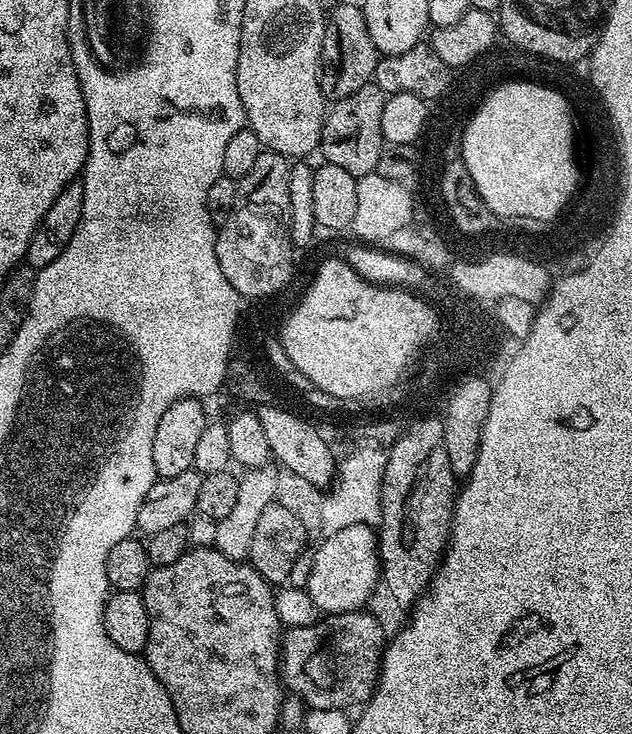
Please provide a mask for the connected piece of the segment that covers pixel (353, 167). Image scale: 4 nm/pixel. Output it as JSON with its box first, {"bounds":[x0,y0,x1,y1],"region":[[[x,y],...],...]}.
{"bounds":[319,82,386,178],"region":[[[375,82],[362,86],[362,90],[354,90],[346,98],[336,100],[335,103],[327,109],[322,134],[320,135],[319,155],[324,155],[323,159],[334,166],[340,166],[347,173],[359,178],[368,176],[371,172],[376,171],[378,158],[384,149],[384,135],[382,134],[382,106],[386,99],[386,94]]]}

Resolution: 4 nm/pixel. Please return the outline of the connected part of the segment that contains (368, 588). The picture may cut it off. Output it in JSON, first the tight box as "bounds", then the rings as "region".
{"bounds":[307,524,382,614],"region":[[[367,524],[346,526],[325,535],[318,547],[320,549],[313,555],[313,569],[307,586],[314,607],[324,614],[363,609],[376,584],[378,588],[382,580],[377,533]]]}

